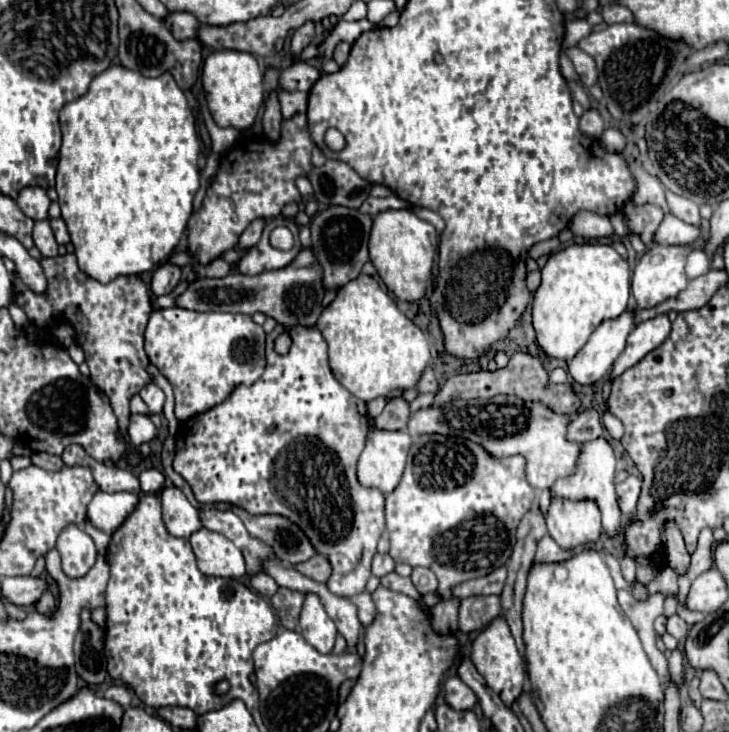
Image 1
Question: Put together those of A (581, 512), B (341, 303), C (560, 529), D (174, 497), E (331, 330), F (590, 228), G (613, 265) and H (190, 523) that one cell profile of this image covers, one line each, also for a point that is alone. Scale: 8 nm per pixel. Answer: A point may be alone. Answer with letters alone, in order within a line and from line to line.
A C
B E
D H
F
G

